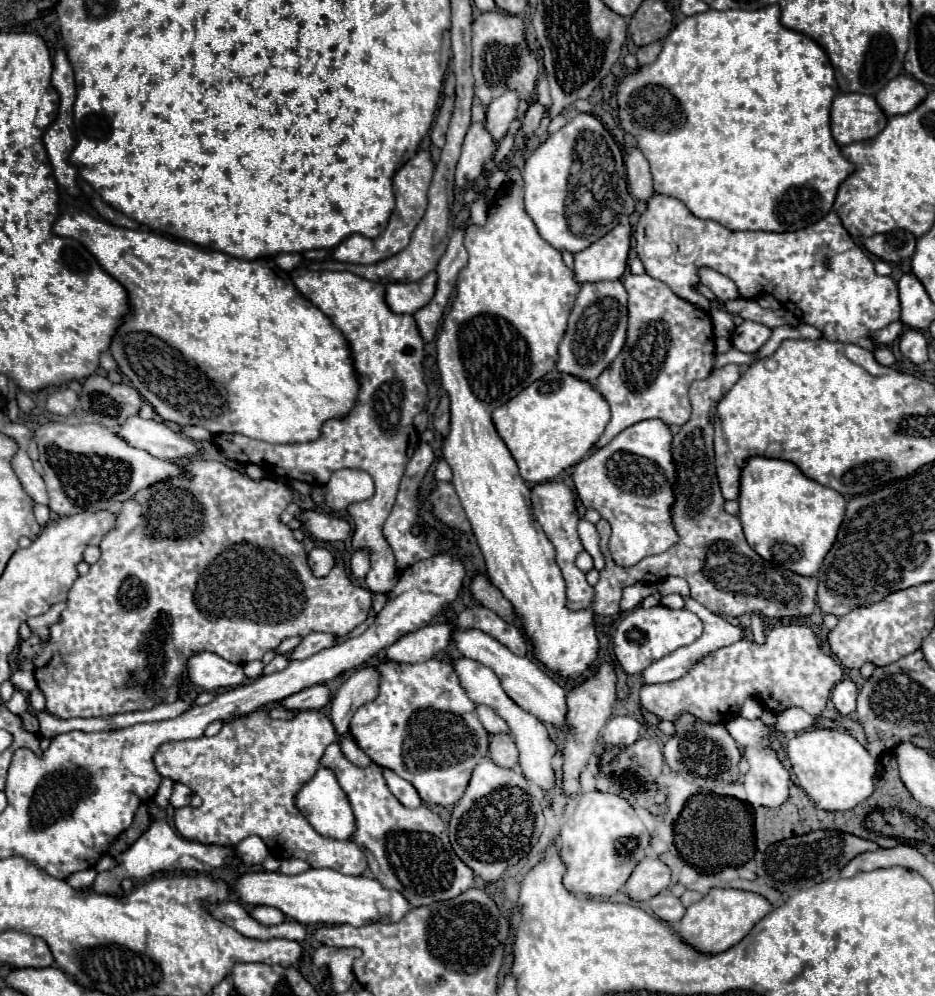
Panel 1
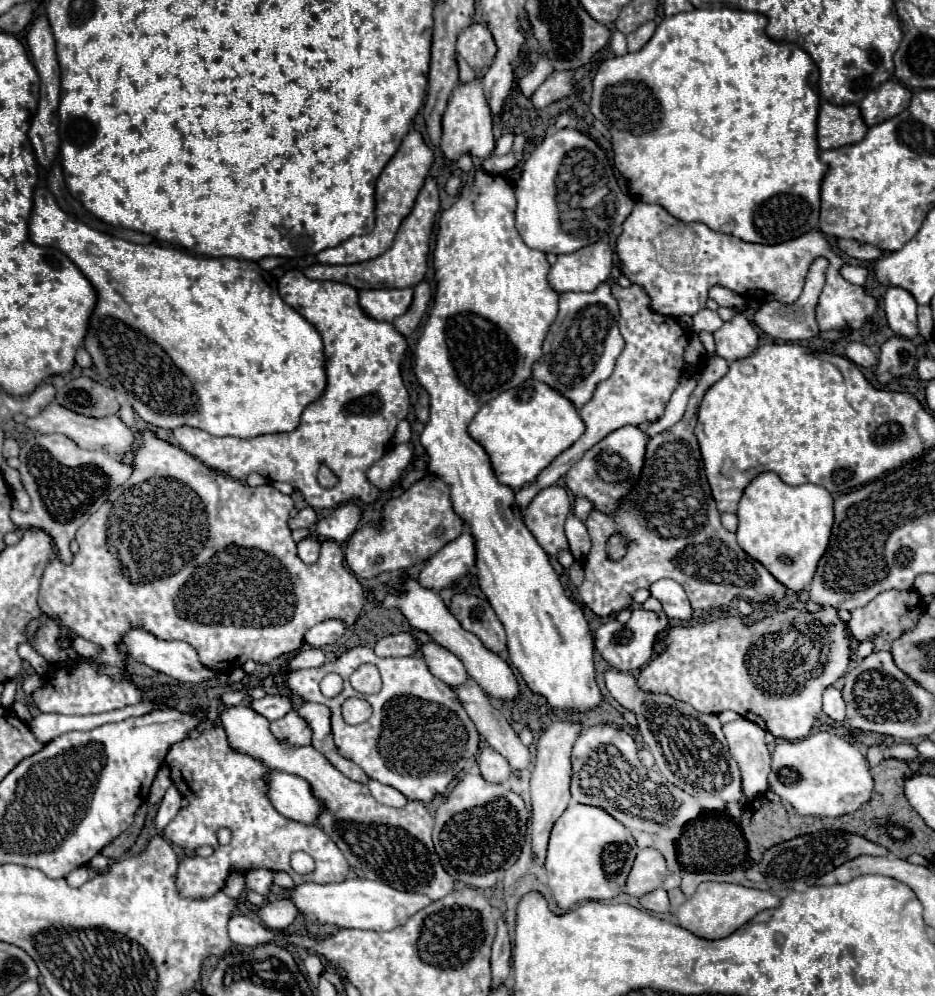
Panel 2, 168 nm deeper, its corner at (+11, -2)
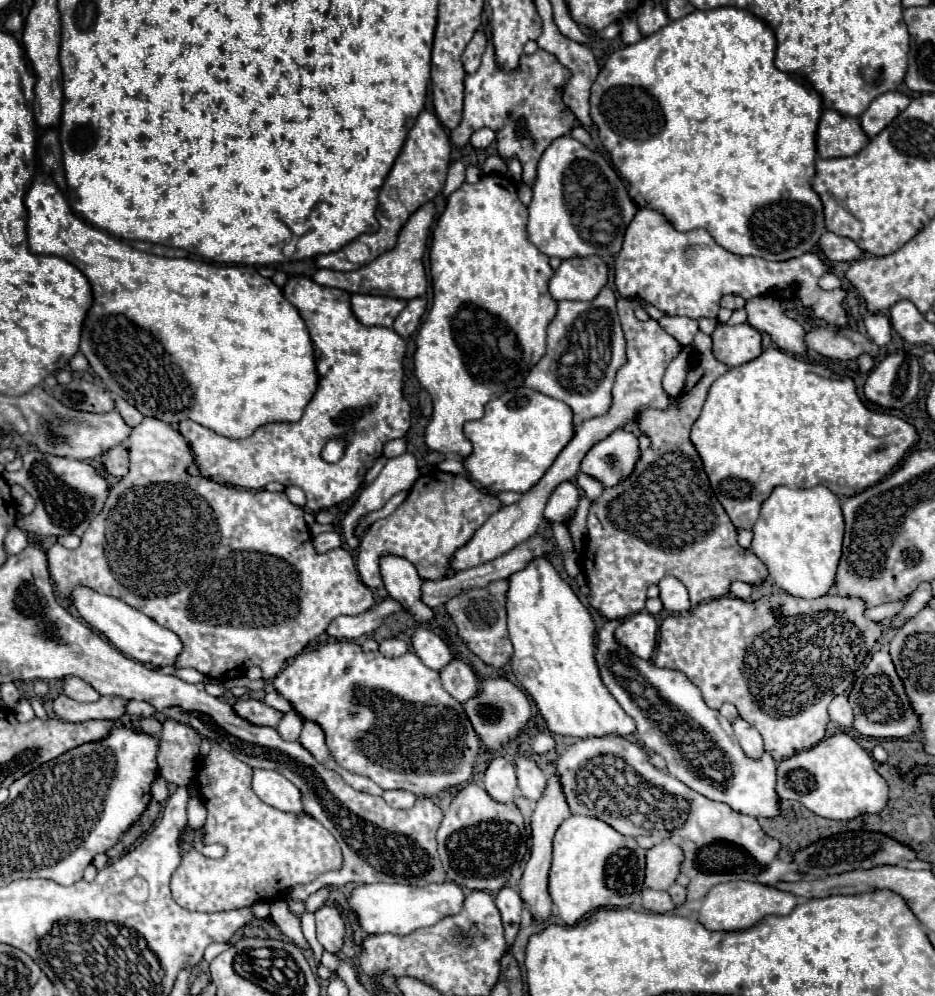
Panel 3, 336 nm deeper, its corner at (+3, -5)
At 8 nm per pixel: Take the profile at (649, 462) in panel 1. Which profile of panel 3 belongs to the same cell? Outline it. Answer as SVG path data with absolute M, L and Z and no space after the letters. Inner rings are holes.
M619 428L611 432L607 438L597 442L581 460L581 470L607 488L619 484L625 476L629 476L639 460L639 444L637 438Z

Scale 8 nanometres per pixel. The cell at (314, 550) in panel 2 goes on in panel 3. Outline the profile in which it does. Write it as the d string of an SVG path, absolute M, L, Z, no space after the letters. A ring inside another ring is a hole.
M323 532L313 538L313 544L315 544L317 552L329 552L329 550L341 546L341 536L339 536L339 532Z

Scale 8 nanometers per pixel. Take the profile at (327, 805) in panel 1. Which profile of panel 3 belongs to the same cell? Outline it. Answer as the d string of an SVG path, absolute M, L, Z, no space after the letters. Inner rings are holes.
M253 770L253 790L269 806L283 812L305 814L301 804L301 792L283 774L275 770Z

